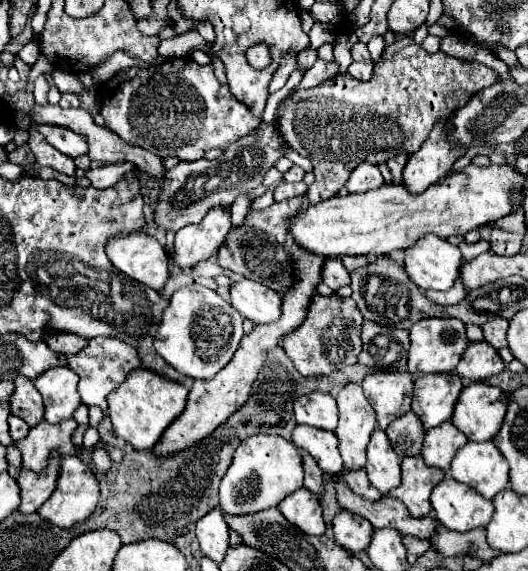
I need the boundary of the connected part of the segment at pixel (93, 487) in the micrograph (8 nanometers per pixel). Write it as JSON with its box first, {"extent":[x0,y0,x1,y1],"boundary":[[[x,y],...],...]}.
{"extent":[39,455,99,527],"boundary":[[[75,455],[71,457],[63,457],[61,465],[59,465],[59,479],[57,479],[57,487],[53,491],[53,495],[39,507],[39,515],[45,521],[51,521],[57,527],[71,527],[77,521],[85,521],[91,517],[91,513],[95,511],[95,505],[99,501],[99,483],[95,479],[95,473]]]}

